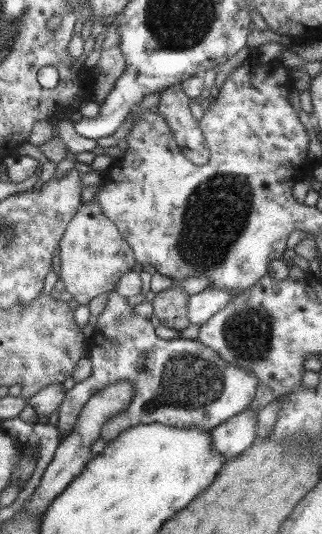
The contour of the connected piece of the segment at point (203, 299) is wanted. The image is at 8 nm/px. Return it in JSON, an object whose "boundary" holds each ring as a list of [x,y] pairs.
{"boundary":[[[210,286],[201,290],[198,294],[189,296],[188,314],[189,324],[196,325],[205,324],[215,312],[221,310],[231,301],[234,294],[219,290],[219,288],[211,288]]]}

